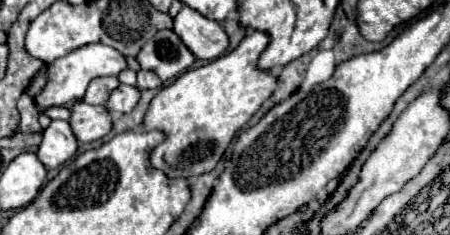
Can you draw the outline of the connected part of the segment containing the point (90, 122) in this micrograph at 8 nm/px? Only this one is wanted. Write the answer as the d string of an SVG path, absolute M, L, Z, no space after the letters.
M79 101L71 107L69 125L79 143L91 143L111 131L111 117L103 105L95 107Z

